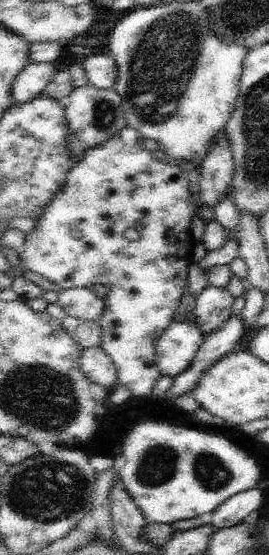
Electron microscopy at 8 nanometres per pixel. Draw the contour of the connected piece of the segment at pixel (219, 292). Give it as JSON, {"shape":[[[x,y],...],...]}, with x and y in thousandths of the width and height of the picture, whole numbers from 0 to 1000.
{"shape":[[[777,514],[732,535],[729,582],[770,605],[788,605],[833,593],[866,571],[874,532],[844,519]]]}

